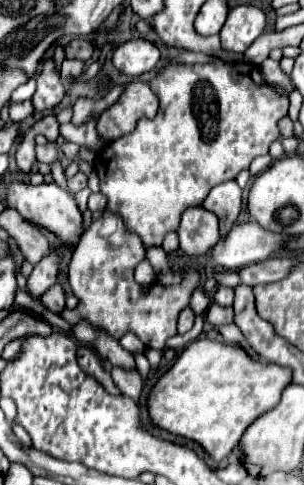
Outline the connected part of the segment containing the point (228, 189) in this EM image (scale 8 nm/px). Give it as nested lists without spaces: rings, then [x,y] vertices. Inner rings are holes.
[[[229,180],[229,182],[223,182],[223,184],[217,184],[209,196],[205,198],[203,206],[211,212],[217,214],[219,218],[219,226],[221,226],[221,238],[225,234],[229,234],[229,230],[235,226],[237,222],[237,216],[241,212],[241,194],[243,190],[237,186],[235,180]]]

